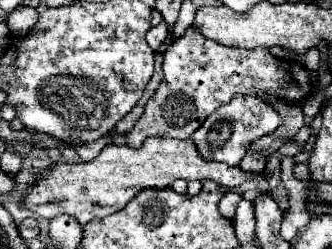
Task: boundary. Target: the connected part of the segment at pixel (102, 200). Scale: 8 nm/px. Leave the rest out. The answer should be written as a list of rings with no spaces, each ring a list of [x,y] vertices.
[[[148,137],[148,141],[144,141],[142,147],[138,149],[132,149],[128,145],[108,145],[90,163],[54,165],[50,171],[44,173],[44,179],[40,179],[36,185],[30,187],[24,205],[28,211],[34,211],[44,219],[52,219],[60,213],[72,215],[84,227],[92,219],[100,219],[124,209],[124,205],[132,201],[142,189],[152,189],[152,187],[164,189],[170,187],[172,181],[176,179],[186,179],[186,181],[212,179],[218,185],[232,189],[262,175],[264,173],[250,173],[240,167],[230,167],[216,161],[204,161],[192,139],[178,141],[178,139]]]

